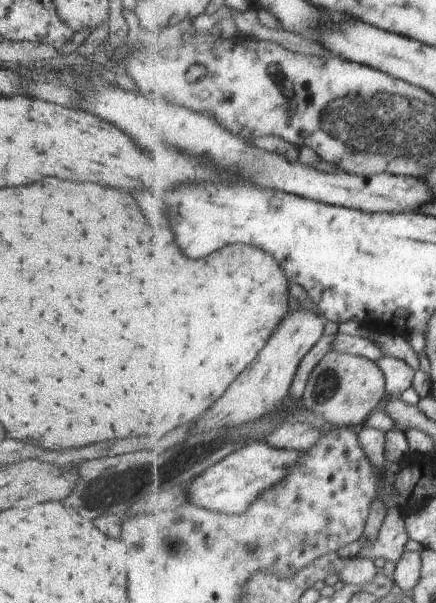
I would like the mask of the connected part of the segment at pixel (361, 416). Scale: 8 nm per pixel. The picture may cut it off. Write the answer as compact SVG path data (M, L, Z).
M330 351L313 370L306 392L304 393L304 407L313 414L321 415L331 423L339 423L338 427L354 427L363 423L385 395L385 375L377 367L375 361L355 354L344 354Z

